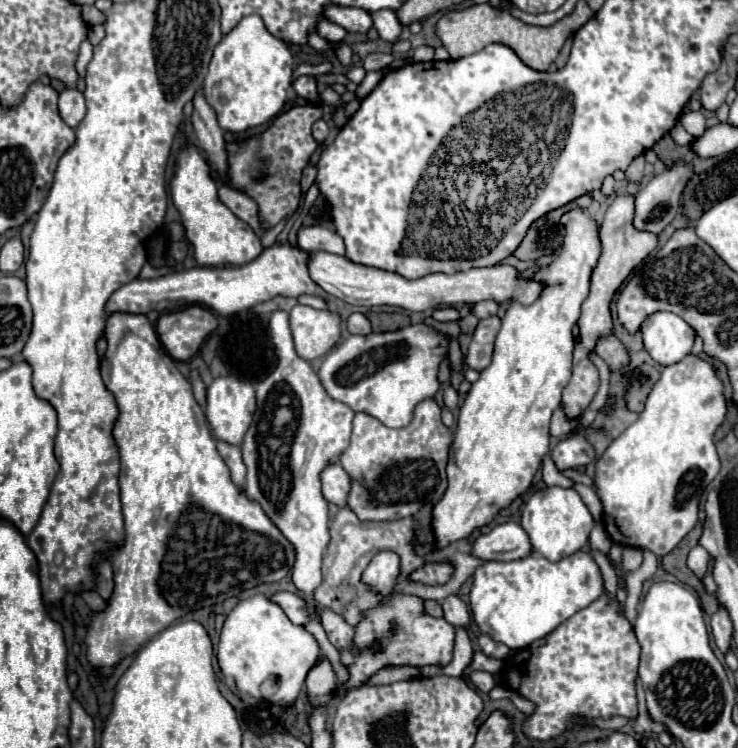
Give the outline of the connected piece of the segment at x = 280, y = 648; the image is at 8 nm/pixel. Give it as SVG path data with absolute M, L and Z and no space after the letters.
M262 594L242 600L226 618L220 644L218 664L226 678L232 678L236 690L262 698L260 684L266 680L276 682L274 704L290 704L302 690L308 670L320 658L320 646L304 626L294 626L280 606L272 604Z

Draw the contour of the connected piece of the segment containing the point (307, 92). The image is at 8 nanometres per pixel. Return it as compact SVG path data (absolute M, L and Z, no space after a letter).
M300 76L294 82L294 90L298 96L306 100L316 100L318 98L318 88L316 88L316 78L314 76Z

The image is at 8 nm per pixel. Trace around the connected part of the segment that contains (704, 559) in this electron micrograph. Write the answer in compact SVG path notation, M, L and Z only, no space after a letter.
M694 546L688 554L688 568L698 576L702 578L708 570L708 560L710 560L710 554L702 548L702 546Z

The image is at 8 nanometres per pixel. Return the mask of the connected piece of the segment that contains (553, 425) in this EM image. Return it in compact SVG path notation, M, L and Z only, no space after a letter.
M558 408L554 414L552 414L552 422L550 422L550 434L556 436L556 438L562 438L562 436L568 436L570 430L574 430L576 426L580 424L580 418L578 420L568 420L562 412L562 408Z

